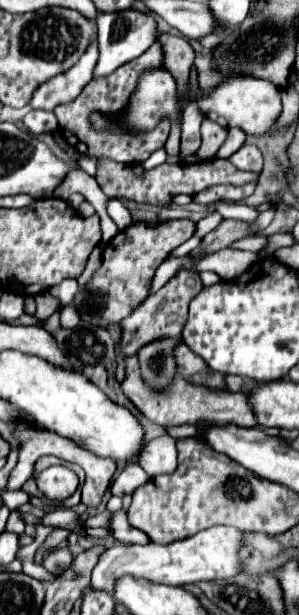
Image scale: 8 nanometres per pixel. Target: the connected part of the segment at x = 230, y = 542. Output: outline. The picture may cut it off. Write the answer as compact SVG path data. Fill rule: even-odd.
M211 526L207 530L197 532L195 536L171 542L171 544L117 544L109 550L105 550L99 558L99 564L93 570L91 586L97 586L97 590L109 590L113 596L113 582L117 578L123 578L125 574L131 574L133 578L145 578L153 584L195 584L203 580L219 580L231 578L241 568L241 534L237 528L231 526Z

